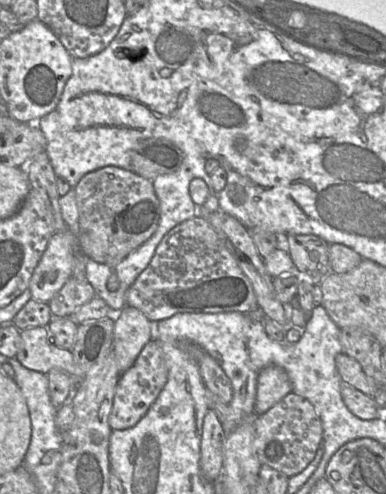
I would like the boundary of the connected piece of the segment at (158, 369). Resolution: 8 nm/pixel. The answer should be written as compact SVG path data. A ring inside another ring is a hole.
M152 338L141 350L133 366L121 374L116 385L109 425L113 430L135 426L148 412L168 380L165 356L158 342Z

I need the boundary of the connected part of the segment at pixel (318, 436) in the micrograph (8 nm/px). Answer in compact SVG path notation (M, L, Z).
M294 392L287 394L267 412L255 416L254 427L254 449L260 463L288 477L302 472L309 465L323 437L322 421L313 404Z

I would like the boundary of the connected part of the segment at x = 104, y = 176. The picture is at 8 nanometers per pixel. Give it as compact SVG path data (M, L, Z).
M106 166L85 174L76 185L79 249L90 259L117 264L147 241L156 231L160 203L152 181L133 171Z

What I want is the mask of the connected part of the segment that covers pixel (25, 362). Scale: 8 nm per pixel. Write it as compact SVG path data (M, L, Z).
M46 326L20 331L16 358L27 369L48 374L52 370L75 375L75 363L70 350L56 347L50 340Z

